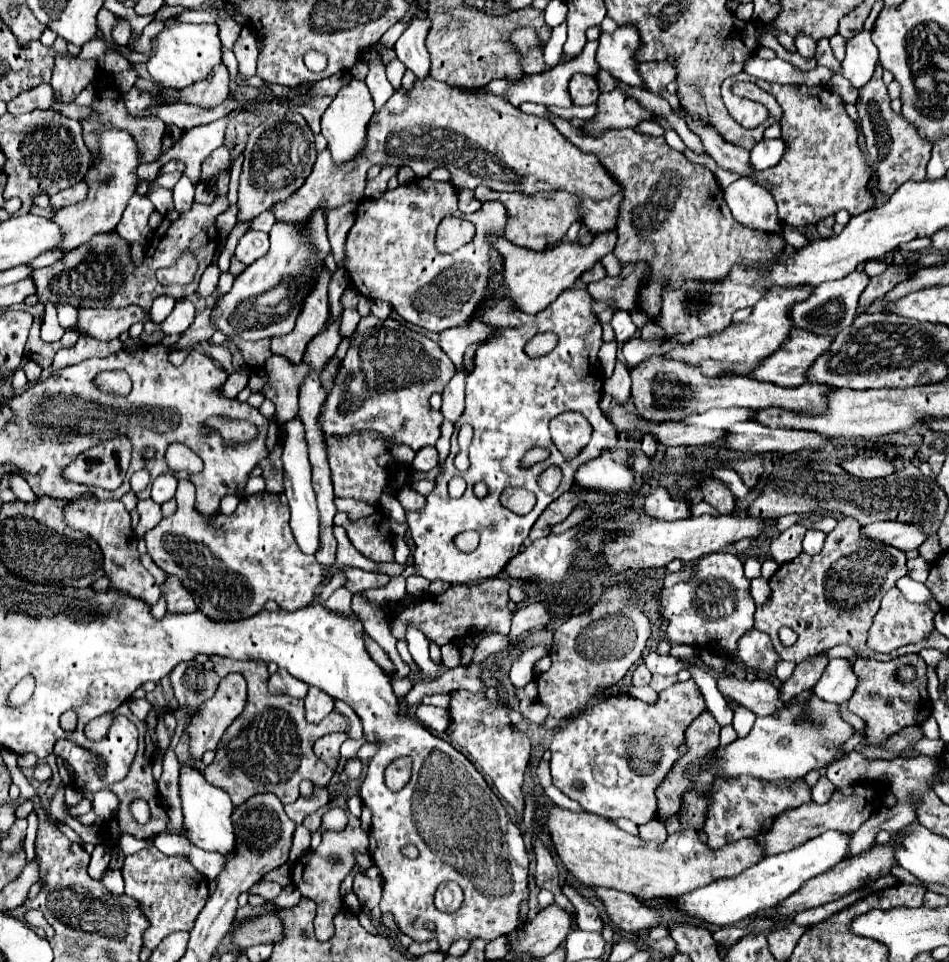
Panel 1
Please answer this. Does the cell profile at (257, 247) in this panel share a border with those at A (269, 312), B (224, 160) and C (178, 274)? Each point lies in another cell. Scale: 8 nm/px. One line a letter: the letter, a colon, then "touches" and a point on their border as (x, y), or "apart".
A: touches (264, 254)
B: apart
C: apart

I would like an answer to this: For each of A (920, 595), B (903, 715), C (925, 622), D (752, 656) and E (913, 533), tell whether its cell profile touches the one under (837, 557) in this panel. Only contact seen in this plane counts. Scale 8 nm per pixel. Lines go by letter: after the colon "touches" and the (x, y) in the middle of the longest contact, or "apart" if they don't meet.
A: touches (899, 579)
B: touches (871, 658)
C: touches (872, 624)
D: touches (770, 639)
E: touches (880, 542)

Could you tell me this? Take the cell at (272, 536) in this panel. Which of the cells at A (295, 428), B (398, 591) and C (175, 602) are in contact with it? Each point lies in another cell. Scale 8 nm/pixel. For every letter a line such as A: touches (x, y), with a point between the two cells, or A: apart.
A: touches (291, 529)
B: touches (375, 587)
C: touches (186, 588)

